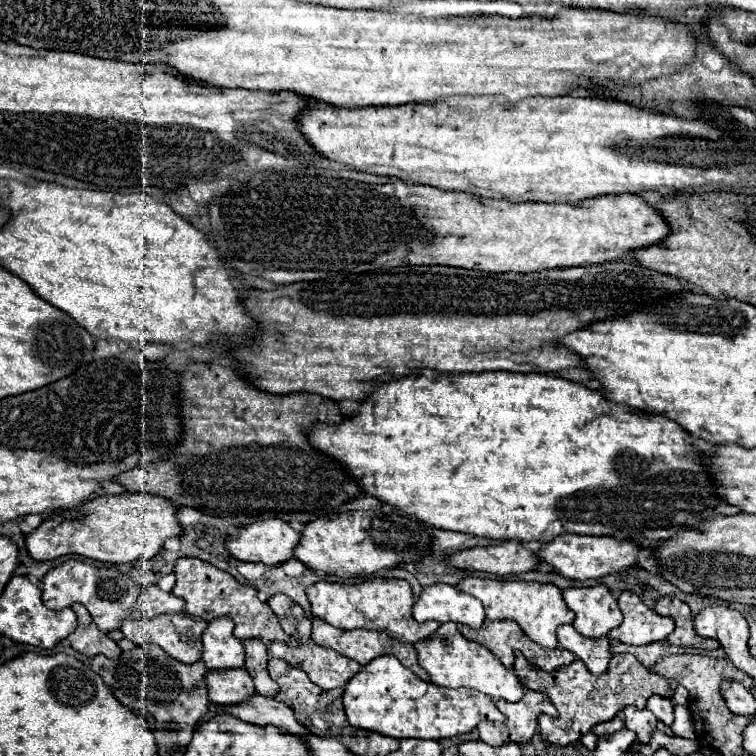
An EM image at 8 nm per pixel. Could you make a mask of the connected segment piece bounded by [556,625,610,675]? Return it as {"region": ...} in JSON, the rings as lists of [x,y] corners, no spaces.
{"region":[[[560,625],[556,633],[560,647],[572,651],[580,661],[584,661],[590,673],[602,675],[604,669],[608,669],[608,661],[610,661],[608,637],[588,639],[580,635],[572,625]]]}

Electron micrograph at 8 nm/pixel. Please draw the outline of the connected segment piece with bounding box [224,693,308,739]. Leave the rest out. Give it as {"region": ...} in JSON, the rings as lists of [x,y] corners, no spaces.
{"region":[[[258,693],[252,695],[252,699],[244,703],[244,707],[224,707],[224,711],[252,725],[276,725],[280,731],[298,735],[302,739],[306,739],[308,735],[308,729],[296,721],[288,705],[274,701],[270,697],[262,697]]]}

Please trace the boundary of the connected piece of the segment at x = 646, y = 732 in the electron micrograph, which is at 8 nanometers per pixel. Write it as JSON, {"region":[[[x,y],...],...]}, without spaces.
{"region":[[[626,707],[626,727],[632,729],[638,737],[640,743],[648,743],[652,733],[656,731],[656,723],[658,719],[648,711],[648,709],[636,709],[636,707]]]}

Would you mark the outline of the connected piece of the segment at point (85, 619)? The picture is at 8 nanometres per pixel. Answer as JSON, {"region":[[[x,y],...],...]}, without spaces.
{"region":[[[80,603],[72,605],[74,613],[78,615],[78,627],[74,633],[68,635],[70,645],[86,655],[86,657],[94,657],[94,655],[104,655],[108,659],[116,659],[120,655],[120,649],[116,645],[116,641],[112,641],[106,633],[102,633],[96,623],[92,621],[92,617],[88,615],[86,607]]]}

